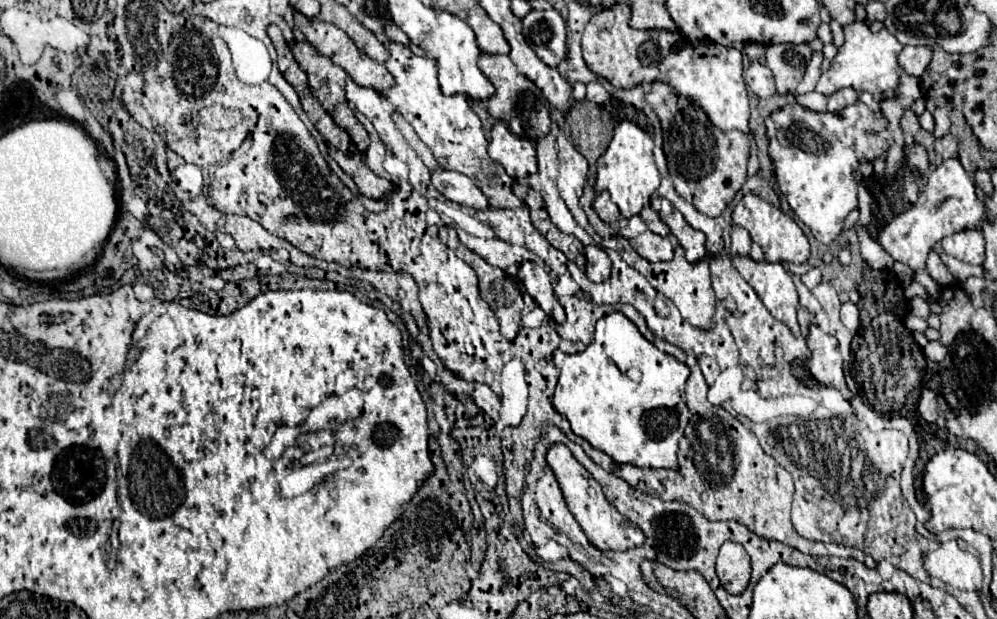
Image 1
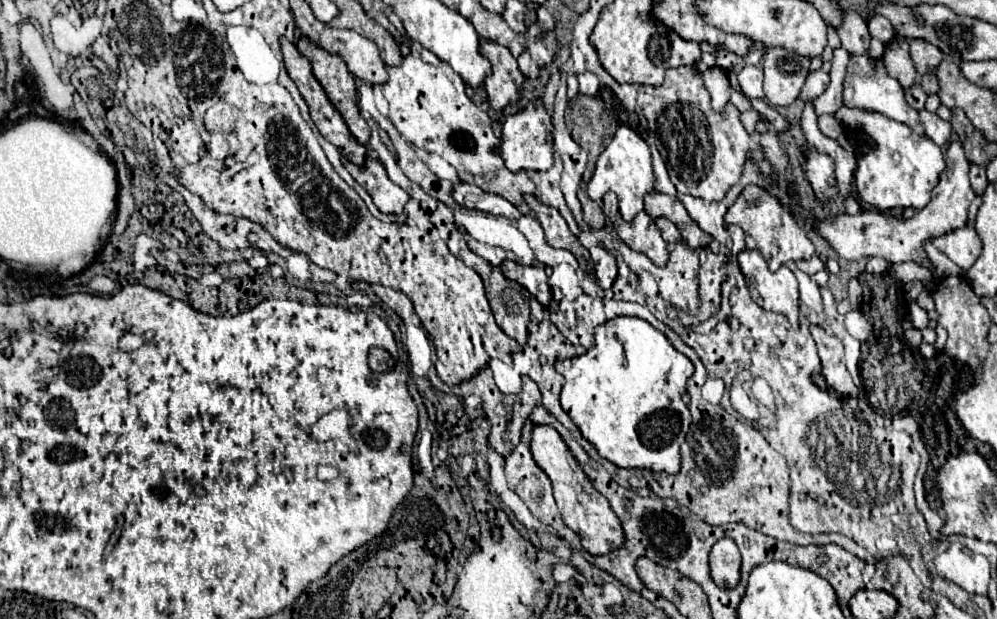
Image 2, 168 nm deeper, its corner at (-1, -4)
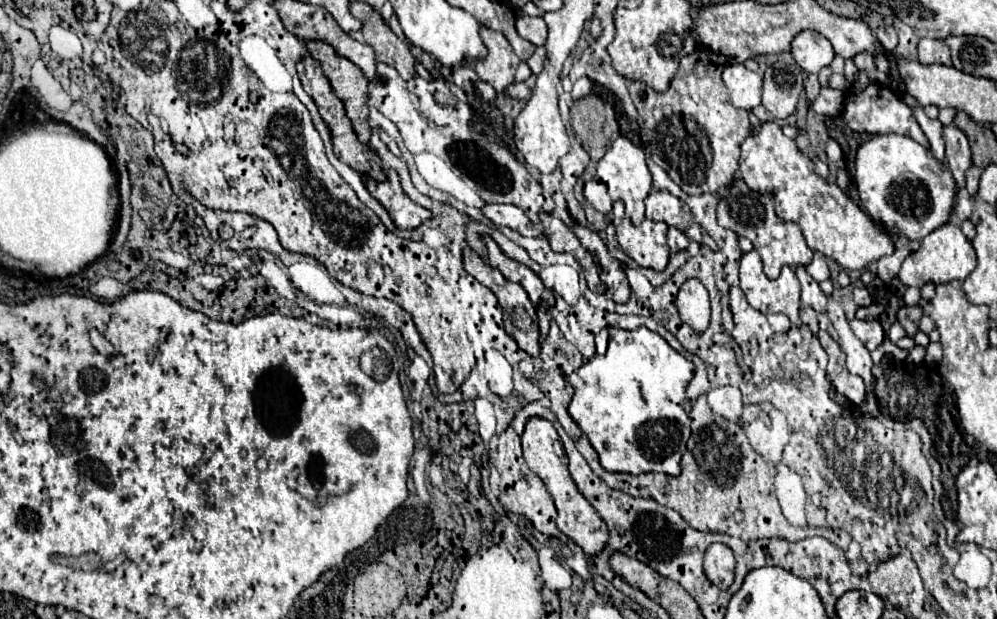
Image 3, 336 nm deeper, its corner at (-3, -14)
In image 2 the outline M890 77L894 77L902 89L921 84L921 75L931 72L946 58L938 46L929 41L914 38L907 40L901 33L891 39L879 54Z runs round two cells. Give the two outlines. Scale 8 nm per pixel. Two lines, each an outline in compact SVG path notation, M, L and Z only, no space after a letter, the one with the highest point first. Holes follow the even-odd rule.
M897 33L896 37L885 45L879 56L883 59L888 75L898 80L902 89L921 84L921 75L910 55L909 41L905 36L901 36L901 33Z
M914 38L909 40L910 55L920 75L931 72L946 58L938 46L929 41Z

